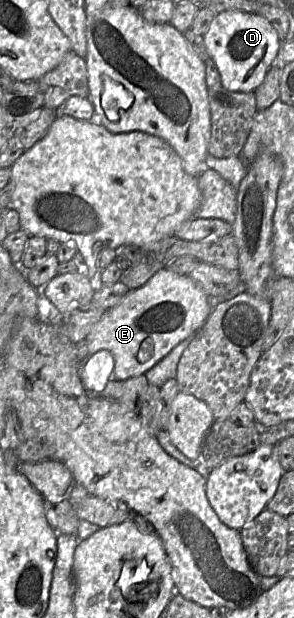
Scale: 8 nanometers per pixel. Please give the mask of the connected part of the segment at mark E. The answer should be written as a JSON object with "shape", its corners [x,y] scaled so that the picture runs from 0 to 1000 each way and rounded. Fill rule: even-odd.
{"shape":[[[551,434],[483,464],[446,469],[405,492],[361,502],[289,547],[296,576],[347,566],[381,573],[388,600],[354,615],[425,617],[490,607],[588,563],[680,534],[718,505],[714,482],[639,445]]]}

